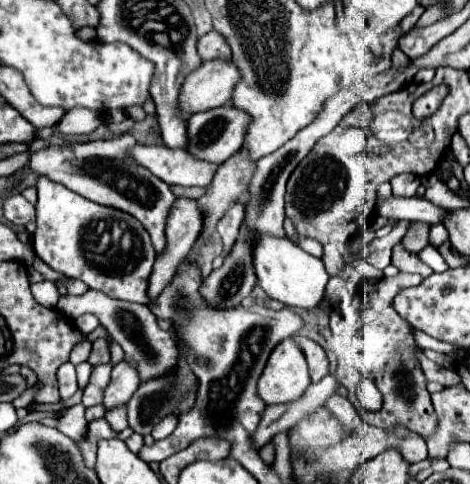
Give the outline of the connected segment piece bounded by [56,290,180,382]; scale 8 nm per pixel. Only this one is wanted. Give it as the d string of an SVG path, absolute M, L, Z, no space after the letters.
M88 290L84 296L64 296L58 300L56 310L66 314L68 318L76 320L82 314L94 314L100 324L114 336L114 340L122 346L124 350L124 362L132 364L138 370L138 376L142 382L148 382L155 378L164 378L178 366L180 354L176 348L176 342L172 336L158 326L156 316L148 310L148 306L142 304L132 304L124 300L114 300L106 296L104 292Z

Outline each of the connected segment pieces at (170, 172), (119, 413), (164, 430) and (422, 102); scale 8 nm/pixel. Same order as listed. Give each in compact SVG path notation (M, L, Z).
M136 144L130 154L134 156L138 166L148 168L154 176L164 180L166 184L178 186L202 186L208 188L212 184L214 174L220 164L200 162L192 158L186 150L168 148L164 144Z
M120 406L112 412L108 412L104 418L110 418L110 426L114 432L122 432L126 426L128 426L128 420L126 420L126 406Z
M166 416L164 420L160 420L160 422L154 426L154 430L152 430L154 440L160 440L160 438L170 436L170 434L174 432L176 424L178 424L178 418L176 418L176 416Z
M444 86L432 88L430 92L426 92L424 96L420 96L420 98L416 100L416 104L414 104L414 108L412 108L412 110L414 110L414 116L416 116L416 118L426 118L426 116L430 116L430 114L436 110L436 106L442 104L444 96L446 96Z

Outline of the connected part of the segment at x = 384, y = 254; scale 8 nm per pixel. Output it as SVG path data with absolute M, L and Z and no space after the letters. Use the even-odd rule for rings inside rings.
M380 250L380 252L374 252L368 256L368 262L380 270L384 270L388 264L390 264L390 250Z

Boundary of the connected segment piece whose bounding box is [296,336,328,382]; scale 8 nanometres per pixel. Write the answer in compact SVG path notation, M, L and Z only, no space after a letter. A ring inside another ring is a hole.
M296 336L296 344L304 352L304 358L306 358L308 368L310 368L310 378L314 382L320 382L328 374L328 358L326 358L322 346L306 336Z

